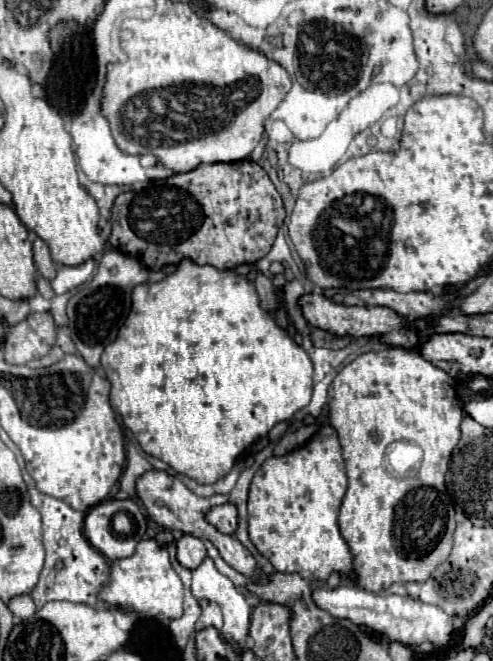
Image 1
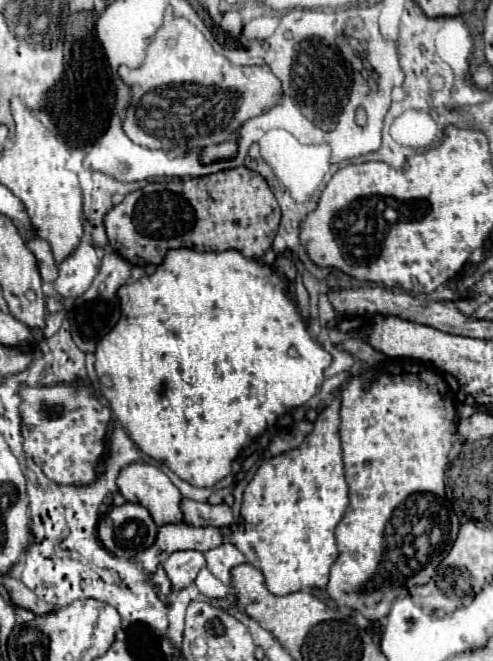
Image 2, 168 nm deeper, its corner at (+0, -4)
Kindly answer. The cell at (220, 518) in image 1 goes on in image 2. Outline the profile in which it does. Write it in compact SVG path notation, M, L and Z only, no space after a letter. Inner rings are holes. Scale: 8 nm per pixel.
M182 500L184 522L190 526L212 526L226 528L232 524L232 510L228 504L202 504L194 500Z

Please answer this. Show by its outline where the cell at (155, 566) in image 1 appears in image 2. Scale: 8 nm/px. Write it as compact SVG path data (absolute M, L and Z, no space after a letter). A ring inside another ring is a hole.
M158 566L158 570L150 576L150 582L154 584L154 588L158 588L158 596L162 596L162 600L168 600L170 592L172 592L172 586L170 586L170 580L168 580L162 566Z

